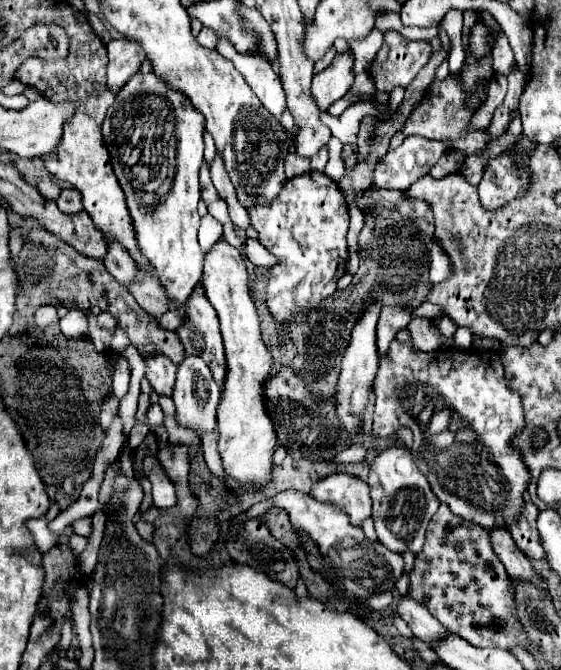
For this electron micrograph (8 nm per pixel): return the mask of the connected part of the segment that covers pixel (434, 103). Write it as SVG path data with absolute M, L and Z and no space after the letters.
M460 74L458 76L448 76L446 80L436 80L430 86L430 90L426 92L420 106L416 110L412 110L412 114L408 116L403 131L393 136L389 144L389 150L394 150L400 146L406 136L420 135L424 138L430 138L430 140L444 140L452 150L460 150L466 156L478 154L494 138L488 136L486 130L468 132L468 122L474 114L474 108L476 108L476 102L472 102L472 104L468 104L468 108L464 108L464 92L460 92Z

